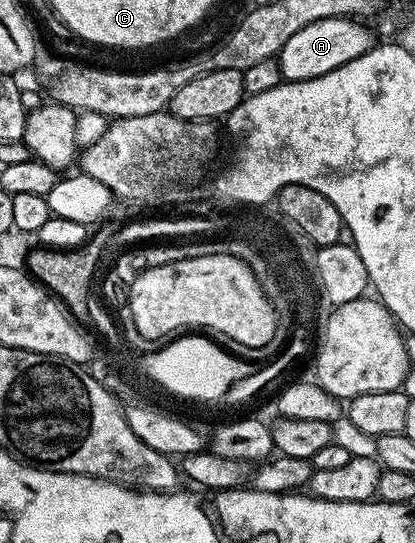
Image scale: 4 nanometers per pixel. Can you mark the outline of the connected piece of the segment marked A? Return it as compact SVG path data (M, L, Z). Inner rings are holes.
M348 18L318 20L314 24L306 24L302 32L294 32L278 55L281 79L285 82L301 82L326 76L326 72L334 72L334 68L342 68L342 64L350 64L350 60L372 49L374 39L371 32L352 22Z

